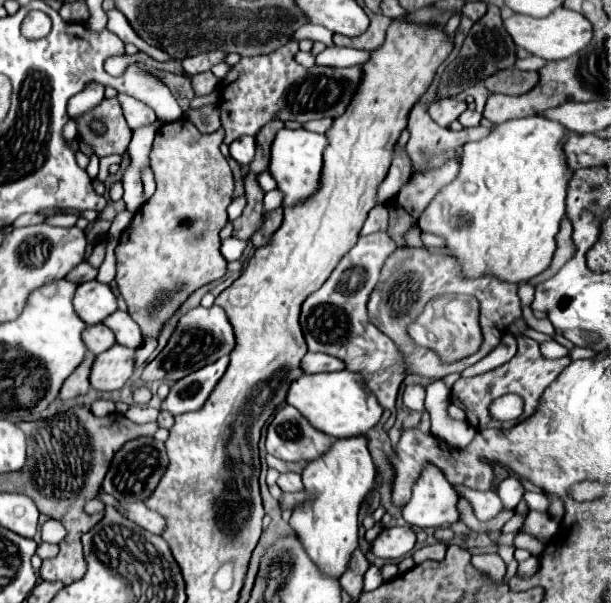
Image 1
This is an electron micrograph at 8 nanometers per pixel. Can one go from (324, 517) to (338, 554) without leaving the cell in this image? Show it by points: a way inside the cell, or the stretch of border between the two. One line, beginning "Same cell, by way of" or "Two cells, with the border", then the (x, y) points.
Same cell, by way of (343, 551)

